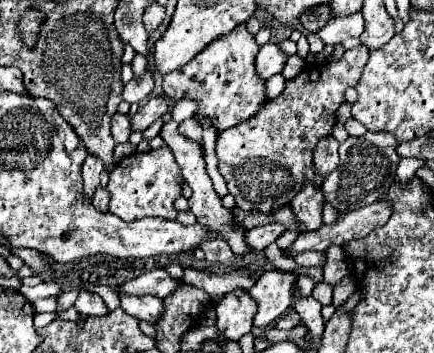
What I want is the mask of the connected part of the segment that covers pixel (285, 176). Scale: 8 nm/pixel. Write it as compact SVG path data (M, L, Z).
M365 45L353 47L345 51L341 59L331 59L329 69L313 67L313 81L311 71L303 69L295 79L287 81L285 91L277 99L269 99L251 121L243 121L217 135L219 171L239 209L269 215L289 205L305 183L317 187L323 183L323 177L317 175L313 165L313 149L319 139L331 137L335 111L345 103L345 91L359 81L367 57L369 49Z

